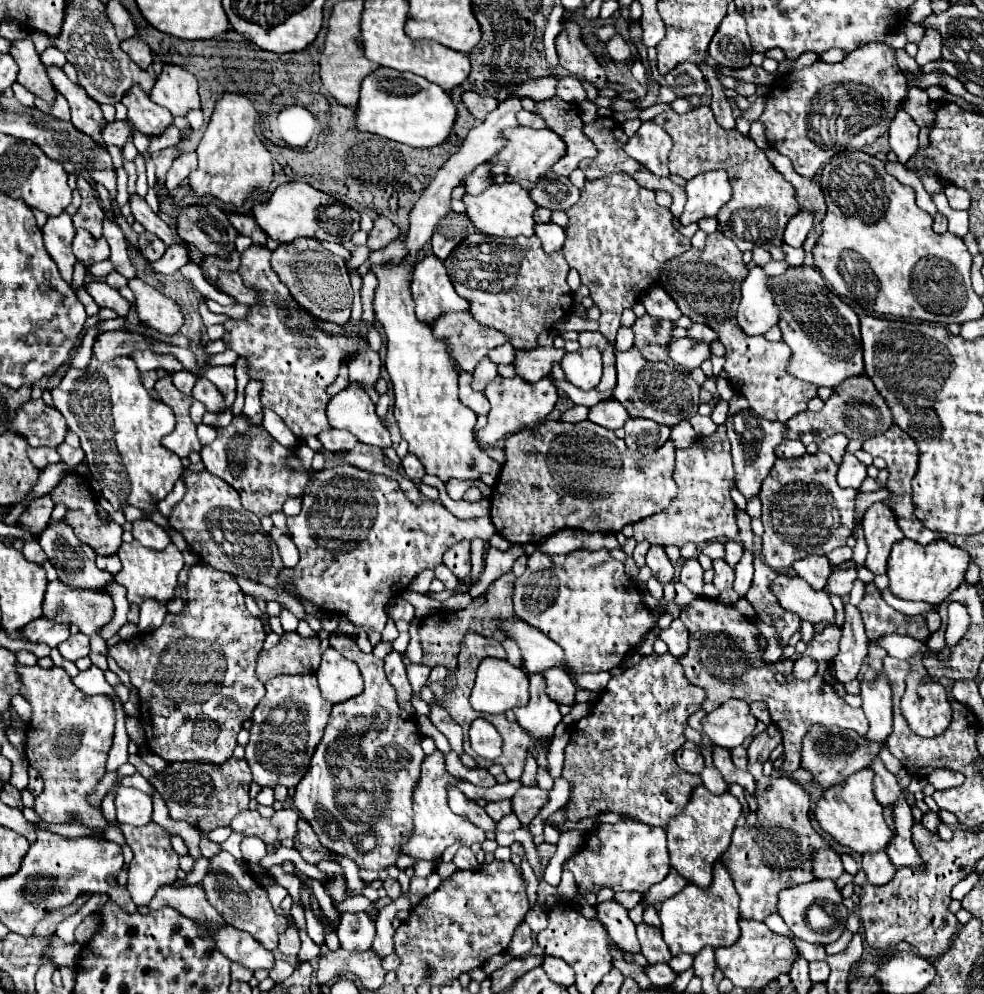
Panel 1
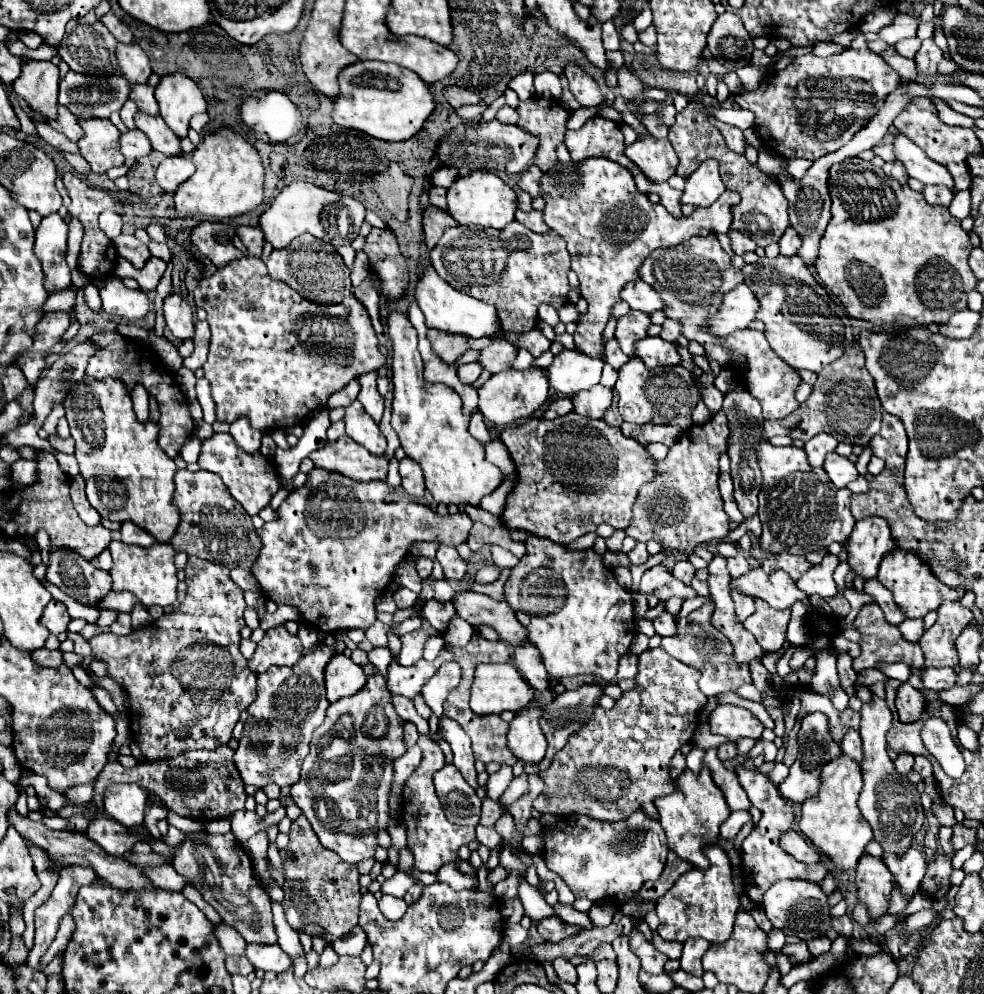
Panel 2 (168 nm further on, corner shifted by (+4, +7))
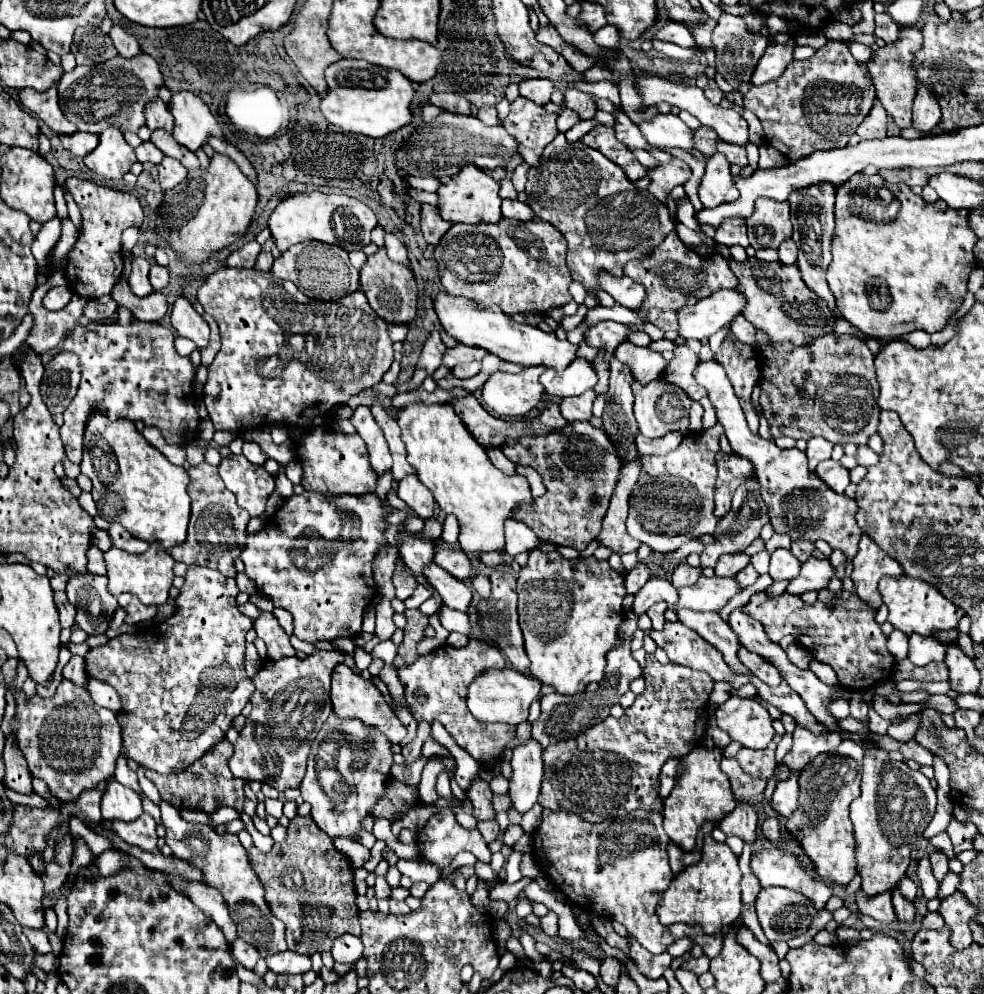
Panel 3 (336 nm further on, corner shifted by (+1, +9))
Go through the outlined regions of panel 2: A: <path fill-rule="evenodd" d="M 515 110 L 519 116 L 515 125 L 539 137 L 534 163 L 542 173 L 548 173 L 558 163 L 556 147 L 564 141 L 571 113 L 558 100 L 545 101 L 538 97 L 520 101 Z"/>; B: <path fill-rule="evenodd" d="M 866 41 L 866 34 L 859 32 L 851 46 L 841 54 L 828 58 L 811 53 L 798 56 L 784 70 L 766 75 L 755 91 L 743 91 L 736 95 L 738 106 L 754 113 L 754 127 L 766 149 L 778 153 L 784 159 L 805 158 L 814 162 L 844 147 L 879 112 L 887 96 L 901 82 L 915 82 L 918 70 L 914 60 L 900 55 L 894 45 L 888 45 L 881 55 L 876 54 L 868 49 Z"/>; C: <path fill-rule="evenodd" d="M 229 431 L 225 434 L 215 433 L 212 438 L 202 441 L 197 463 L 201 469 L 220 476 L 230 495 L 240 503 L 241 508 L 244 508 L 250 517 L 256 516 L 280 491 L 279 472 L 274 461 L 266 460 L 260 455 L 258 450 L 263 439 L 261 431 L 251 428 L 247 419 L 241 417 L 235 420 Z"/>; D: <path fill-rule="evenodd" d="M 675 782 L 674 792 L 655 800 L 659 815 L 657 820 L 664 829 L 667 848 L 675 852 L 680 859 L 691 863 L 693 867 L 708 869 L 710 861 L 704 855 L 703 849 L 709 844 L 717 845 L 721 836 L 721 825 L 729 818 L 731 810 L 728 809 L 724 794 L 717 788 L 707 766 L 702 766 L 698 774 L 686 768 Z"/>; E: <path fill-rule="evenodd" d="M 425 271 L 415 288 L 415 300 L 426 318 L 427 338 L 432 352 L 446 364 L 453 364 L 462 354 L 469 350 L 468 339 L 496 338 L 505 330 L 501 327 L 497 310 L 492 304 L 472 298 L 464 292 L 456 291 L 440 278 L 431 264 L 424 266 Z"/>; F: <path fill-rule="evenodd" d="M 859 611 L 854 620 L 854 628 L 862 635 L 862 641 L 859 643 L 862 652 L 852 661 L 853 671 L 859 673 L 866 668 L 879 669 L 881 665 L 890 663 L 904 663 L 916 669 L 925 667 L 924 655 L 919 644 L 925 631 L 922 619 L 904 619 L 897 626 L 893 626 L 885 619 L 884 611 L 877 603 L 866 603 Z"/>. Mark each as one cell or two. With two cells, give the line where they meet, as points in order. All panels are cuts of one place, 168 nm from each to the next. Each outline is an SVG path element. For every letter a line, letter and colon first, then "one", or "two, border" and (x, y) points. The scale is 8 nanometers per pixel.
A: one
B: two, border (881, 54), (882, 58), (902, 81)
C: two, border (229, 433), (241, 449), (250, 454), (253, 452), (258, 453)
D: one
E: two, border (428, 329), (435, 328), (450, 333), (463, 334), (467, 339)
F: two, border (897, 625), (900, 633), (908, 641), (918, 643)

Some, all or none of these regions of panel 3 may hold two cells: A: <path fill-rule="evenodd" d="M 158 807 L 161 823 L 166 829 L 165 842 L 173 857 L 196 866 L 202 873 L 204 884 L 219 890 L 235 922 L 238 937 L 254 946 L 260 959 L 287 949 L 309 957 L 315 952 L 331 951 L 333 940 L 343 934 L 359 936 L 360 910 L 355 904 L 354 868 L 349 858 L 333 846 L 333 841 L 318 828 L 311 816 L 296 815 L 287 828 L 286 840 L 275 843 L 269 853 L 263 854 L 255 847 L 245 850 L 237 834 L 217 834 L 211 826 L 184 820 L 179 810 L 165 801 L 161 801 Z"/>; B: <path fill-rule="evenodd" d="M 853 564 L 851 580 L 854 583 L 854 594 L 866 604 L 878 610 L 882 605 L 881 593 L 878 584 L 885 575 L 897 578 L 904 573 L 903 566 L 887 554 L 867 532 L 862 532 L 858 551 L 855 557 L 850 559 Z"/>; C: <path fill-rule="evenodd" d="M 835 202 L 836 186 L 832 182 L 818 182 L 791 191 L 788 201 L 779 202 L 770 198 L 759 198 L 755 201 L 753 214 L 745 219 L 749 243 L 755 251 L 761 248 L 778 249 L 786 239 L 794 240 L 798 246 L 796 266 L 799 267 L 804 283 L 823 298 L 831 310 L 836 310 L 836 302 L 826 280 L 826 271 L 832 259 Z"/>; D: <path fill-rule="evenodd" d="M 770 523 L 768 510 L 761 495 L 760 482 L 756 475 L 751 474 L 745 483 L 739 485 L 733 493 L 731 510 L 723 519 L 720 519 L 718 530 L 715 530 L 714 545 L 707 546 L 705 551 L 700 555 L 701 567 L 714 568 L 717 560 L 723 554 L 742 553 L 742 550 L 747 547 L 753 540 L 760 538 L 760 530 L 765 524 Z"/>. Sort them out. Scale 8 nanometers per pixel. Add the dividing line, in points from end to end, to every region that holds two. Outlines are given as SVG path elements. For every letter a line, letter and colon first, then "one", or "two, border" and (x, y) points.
A: two, border (248, 850), (249, 865), (262, 884), (265, 899), (272, 913), (283, 922), (288, 948)
B: one
C: two, border (789, 201), (790, 219), (792, 237)
D: one

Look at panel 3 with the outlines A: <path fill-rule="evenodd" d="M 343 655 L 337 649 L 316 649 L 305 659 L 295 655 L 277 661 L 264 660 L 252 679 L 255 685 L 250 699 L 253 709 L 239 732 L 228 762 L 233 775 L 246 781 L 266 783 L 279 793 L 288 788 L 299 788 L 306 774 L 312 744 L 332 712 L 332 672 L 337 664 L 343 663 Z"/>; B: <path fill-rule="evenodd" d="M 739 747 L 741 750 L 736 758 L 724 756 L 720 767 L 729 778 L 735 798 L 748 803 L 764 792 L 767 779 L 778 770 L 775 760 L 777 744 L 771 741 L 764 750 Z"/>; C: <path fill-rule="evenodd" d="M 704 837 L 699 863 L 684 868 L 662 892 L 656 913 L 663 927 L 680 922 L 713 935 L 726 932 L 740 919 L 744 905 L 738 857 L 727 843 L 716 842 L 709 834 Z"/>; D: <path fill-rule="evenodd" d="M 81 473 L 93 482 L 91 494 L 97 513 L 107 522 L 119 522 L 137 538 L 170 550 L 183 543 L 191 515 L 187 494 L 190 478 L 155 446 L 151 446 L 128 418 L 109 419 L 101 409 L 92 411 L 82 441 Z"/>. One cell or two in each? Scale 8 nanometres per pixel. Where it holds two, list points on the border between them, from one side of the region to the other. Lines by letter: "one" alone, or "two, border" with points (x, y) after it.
A: one
B: two, border (736, 758), (740, 767), (746, 773), (762, 777), (766, 781)
C: one
D: one

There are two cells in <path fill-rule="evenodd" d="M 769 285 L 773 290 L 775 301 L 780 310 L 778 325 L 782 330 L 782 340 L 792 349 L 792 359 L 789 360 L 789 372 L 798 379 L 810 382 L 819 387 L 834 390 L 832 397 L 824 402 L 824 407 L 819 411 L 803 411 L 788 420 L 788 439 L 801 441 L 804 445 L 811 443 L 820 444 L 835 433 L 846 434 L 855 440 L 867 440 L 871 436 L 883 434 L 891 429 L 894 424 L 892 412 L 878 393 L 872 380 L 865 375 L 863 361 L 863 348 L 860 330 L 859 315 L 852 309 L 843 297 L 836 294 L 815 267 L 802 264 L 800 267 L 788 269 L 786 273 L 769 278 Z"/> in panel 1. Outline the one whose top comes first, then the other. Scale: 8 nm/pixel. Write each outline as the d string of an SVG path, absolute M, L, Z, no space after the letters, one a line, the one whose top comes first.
M802 264L769 278L780 310L782 340L792 349L789 372L819 387L836 389L845 379L865 374L859 315L836 294L815 267Z
M867 375L845 379L839 387L833 390L832 397L824 402L822 409L803 411L785 423L788 427L788 439L801 441L807 446L811 443L820 444L835 433L846 434L850 440L867 440L893 427L892 412Z

